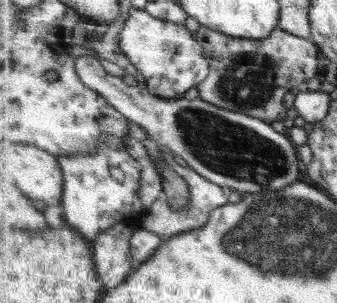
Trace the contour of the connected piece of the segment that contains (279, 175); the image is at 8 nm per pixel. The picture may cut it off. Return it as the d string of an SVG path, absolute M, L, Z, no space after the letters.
M84 55L79 57L79 76L83 79L83 83L87 85L87 87L91 87L91 89L95 89L99 94L103 95L113 105L113 107L117 108L119 111L122 111L130 121L133 121L144 128L144 130L148 133L148 137L153 140L159 142L159 145L166 145L170 150L172 150L176 155L181 156L184 160L191 166L195 171L199 172L203 177L222 185L227 189L235 189L238 192L246 192L246 193L263 193L267 190L279 191L293 185L294 183L299 182L301 179L301 170L306 169L304 164L300 161L299 153L298 153L298 145L287 135L284 133L279 133L277 129L273 129L273 125L271 122L267 120L261 119L257 116L245 115L239 113L238 111L228 110L227 108L217 107L217 105L213 105L213 103L209 103L202 98L193 99L193 101L189 101L189 99L179 98L179 99L169 99L163 98L157 95L153 95L150 93L148 85L145 85L145 89L143 89L143 85L141 87L131 87L131 85L127 85L125 81L123 81L122 77L115 77L115 75L109 75L103 67L103 63L97 59L97 57L91 55Z

